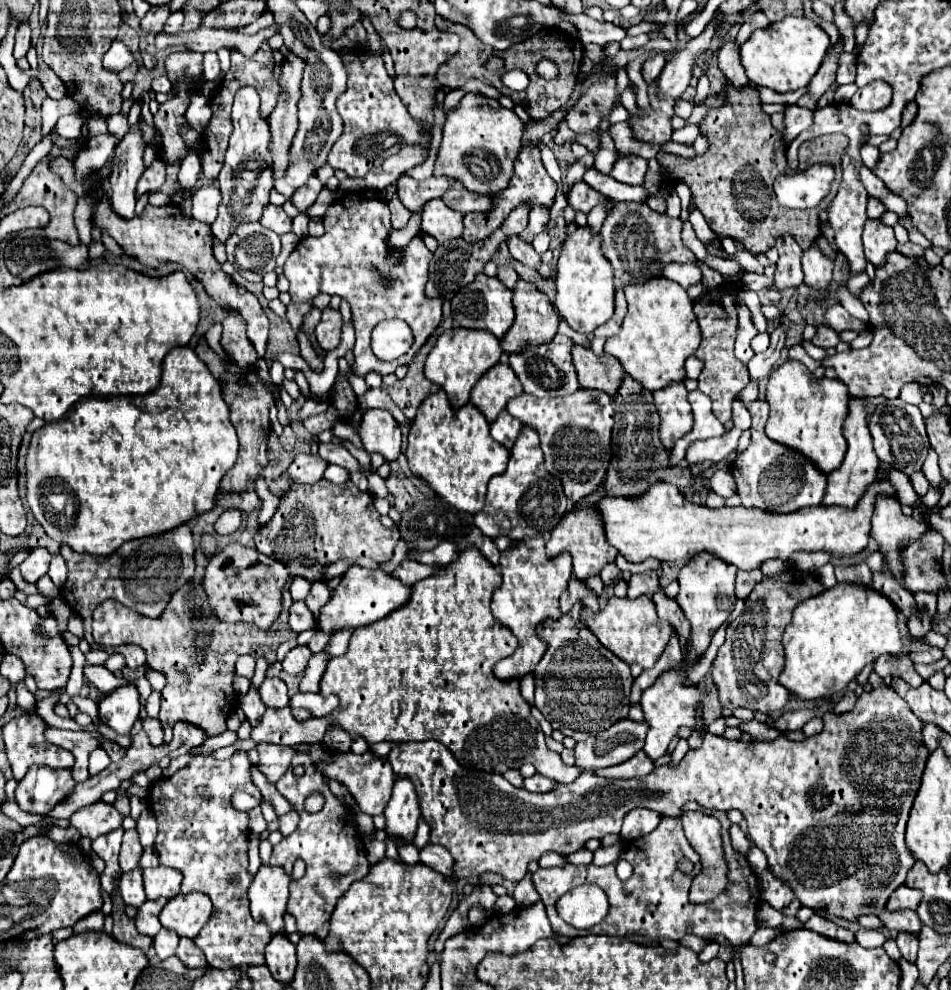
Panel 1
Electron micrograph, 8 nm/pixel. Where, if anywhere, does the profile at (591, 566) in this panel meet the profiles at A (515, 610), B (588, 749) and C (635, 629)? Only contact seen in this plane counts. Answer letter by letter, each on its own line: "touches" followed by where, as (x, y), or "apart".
A: touches (558, 555)
B: apart
C: apart

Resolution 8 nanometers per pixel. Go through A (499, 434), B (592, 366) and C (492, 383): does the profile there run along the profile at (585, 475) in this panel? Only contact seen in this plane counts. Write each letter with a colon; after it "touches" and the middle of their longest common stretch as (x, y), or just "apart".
A: touches (514, 417)
B: touches (598, 389)
C: touches (513, 397)

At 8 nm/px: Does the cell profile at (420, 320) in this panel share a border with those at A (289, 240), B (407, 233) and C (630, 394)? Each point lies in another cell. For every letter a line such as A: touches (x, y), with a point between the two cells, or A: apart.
A: touches (290, 253)
B: touches (401, 247)
C: apart

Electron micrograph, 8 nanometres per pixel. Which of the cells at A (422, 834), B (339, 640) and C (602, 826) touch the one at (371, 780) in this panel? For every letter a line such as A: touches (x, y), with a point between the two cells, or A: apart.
A: apart
B: apart
C: touches (390, 768)

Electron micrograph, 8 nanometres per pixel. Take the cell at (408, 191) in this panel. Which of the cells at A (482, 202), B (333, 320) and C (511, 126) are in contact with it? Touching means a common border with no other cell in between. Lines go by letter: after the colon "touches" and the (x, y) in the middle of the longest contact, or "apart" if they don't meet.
A: touches (447, 190)
B: apart
C: touches (443, 176)

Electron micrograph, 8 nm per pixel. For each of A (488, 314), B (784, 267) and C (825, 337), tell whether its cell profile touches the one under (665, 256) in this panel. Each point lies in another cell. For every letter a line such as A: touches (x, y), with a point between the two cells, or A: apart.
A: apart
B: apart
C: apart

